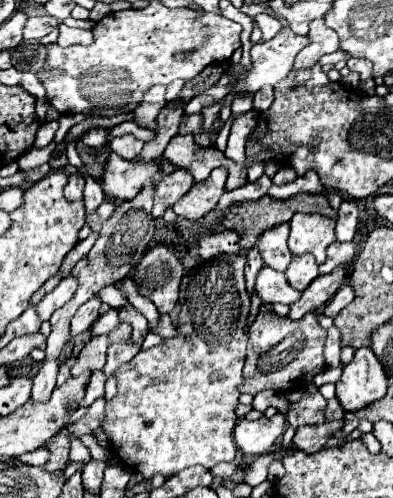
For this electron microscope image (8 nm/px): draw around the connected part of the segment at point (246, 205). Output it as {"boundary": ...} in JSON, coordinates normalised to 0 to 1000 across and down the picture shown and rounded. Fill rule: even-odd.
{"boundary":[[[751,390],[746,398],[730,398],[730,402],[700,402],[700,398],[669,394],[659,402],[593,410],[578,422],[578,430],[562,438],[562,450],[567,450],[567,458],[603,462],[613,470],[613,494],[618,498],[639,498],[674,462],[690,462],[705,450],[735,446],[740,434],[756,430],[756,426],[786,426],[786,430],[791,426],[812,426],[812,430],[827,430],[827,434],[858,434],[858,422],[847,422],[837,414],[837,402],[832,402],[827,390]]]}

